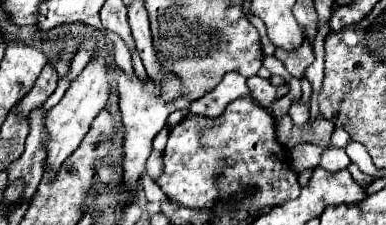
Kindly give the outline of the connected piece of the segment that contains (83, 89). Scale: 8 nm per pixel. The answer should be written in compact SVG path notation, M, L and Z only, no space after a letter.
M97 49L95 57L91 57L91 61L87 63L87 67L77 75L77 79L71 81L71 87L67 89L67 93L63 95L63 99L47 113L47 169L57 171L61 167L61 163L79 147L79 143L83 141L85 133L89 131L91 121L97 117L97 113L105 107L107 99L109 99L109 71L107 71L107 63L105 63L105 49Z

